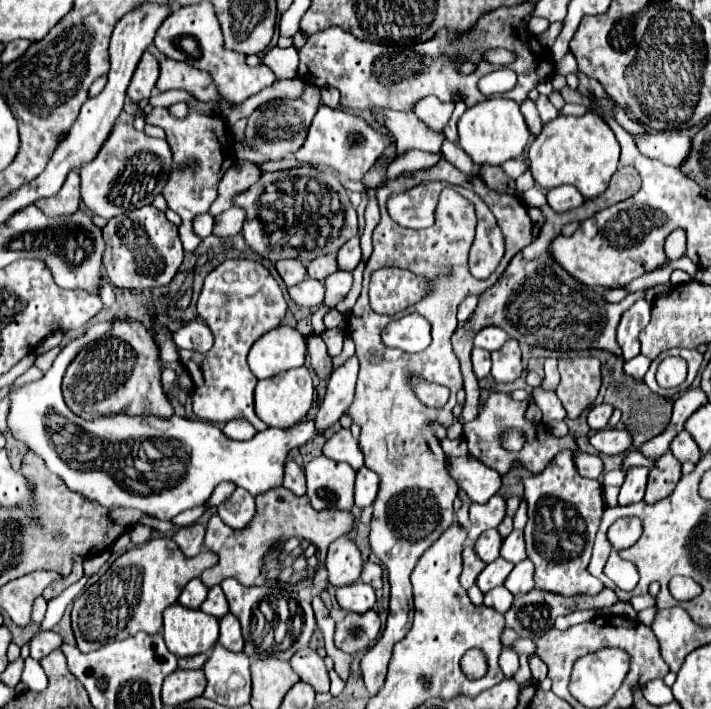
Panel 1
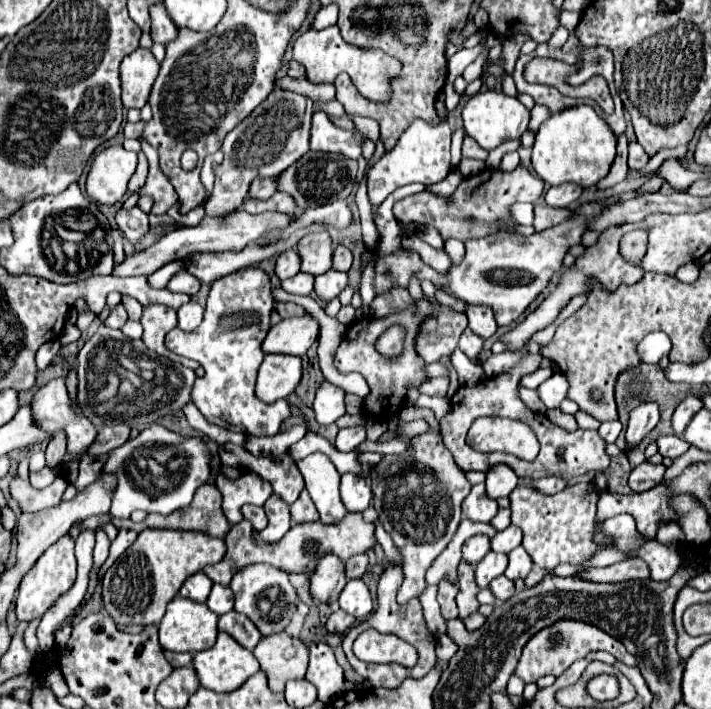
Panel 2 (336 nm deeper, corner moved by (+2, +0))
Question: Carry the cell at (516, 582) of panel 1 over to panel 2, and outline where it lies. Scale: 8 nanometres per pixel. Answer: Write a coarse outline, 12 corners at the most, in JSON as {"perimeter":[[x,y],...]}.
{"perimeter":[[524,547],[508,553],[504,575],[512,581],[526,579],[532,559]]}

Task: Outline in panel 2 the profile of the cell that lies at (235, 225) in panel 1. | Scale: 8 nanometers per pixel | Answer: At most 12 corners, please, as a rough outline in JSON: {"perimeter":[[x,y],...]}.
{"perimeter":[[278,177],[256,179],[250,197],[270,199],[278,191]]}

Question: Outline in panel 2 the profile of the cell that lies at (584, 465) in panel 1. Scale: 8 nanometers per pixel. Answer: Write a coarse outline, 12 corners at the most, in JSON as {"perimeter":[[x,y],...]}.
{"perimeter":[[558,477],[532,481],[532,487],[544,495],[554,495],[566,487]]}

